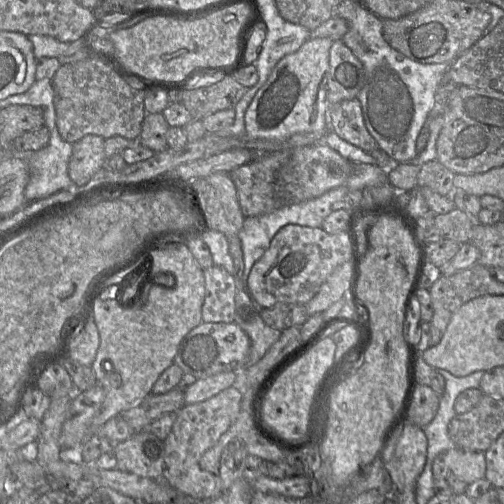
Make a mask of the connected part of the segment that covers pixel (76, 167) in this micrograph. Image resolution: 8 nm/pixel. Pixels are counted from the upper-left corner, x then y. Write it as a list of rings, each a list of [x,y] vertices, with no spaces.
[[[88,134],[73,143],[68,175],[76,185],[86,184],[106,165],[104,143],[103,137],[94,134]]]

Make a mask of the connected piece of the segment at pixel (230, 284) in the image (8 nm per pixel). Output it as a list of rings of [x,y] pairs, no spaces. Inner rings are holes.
[[[213,265],[203,270],[205,298],[202,305],[202,321],[208,323],[232,323],[235,318],[236,284],[232,274]]]

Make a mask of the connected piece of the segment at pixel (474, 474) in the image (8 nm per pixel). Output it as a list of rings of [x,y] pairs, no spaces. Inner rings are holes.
[[[454,447],[446,451],[445,462],[450,471],[467,484],[485,478],[484,452],[472,452]]]

